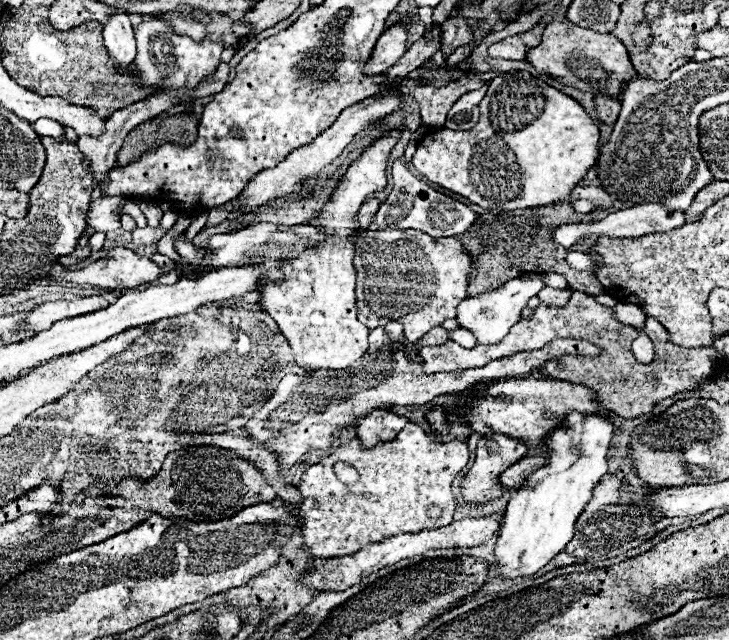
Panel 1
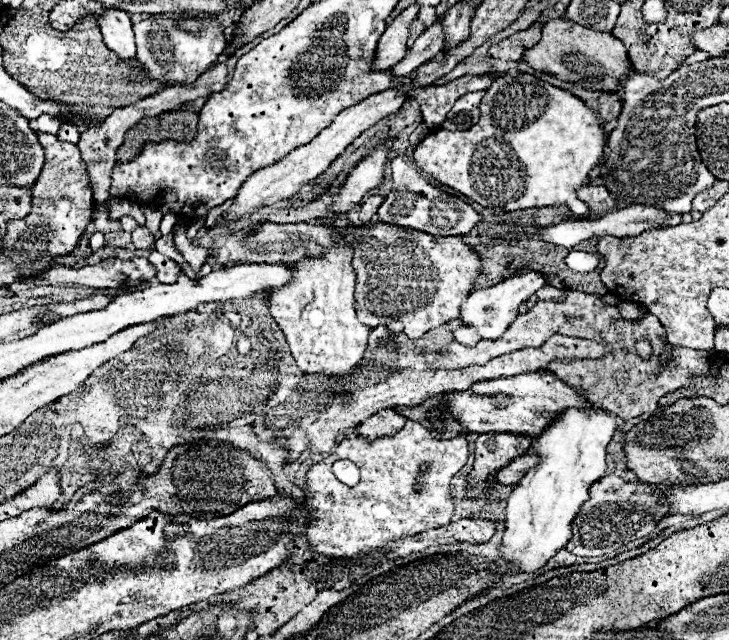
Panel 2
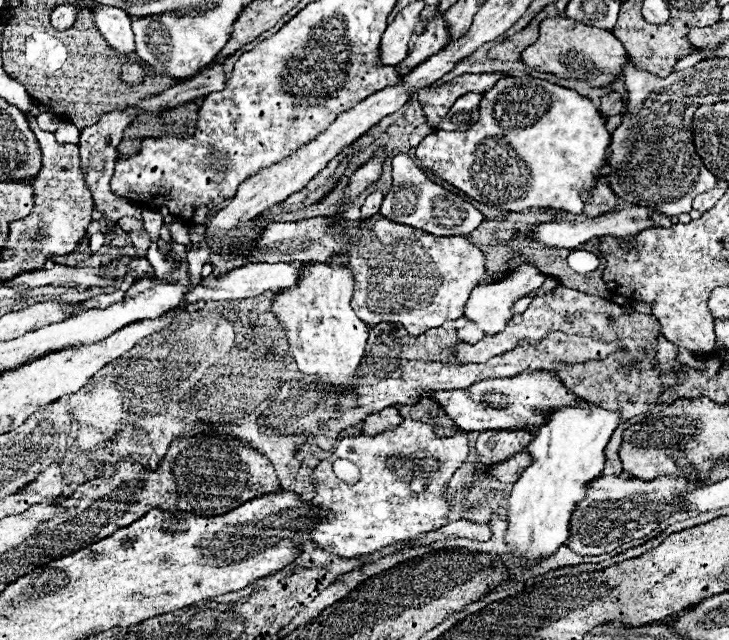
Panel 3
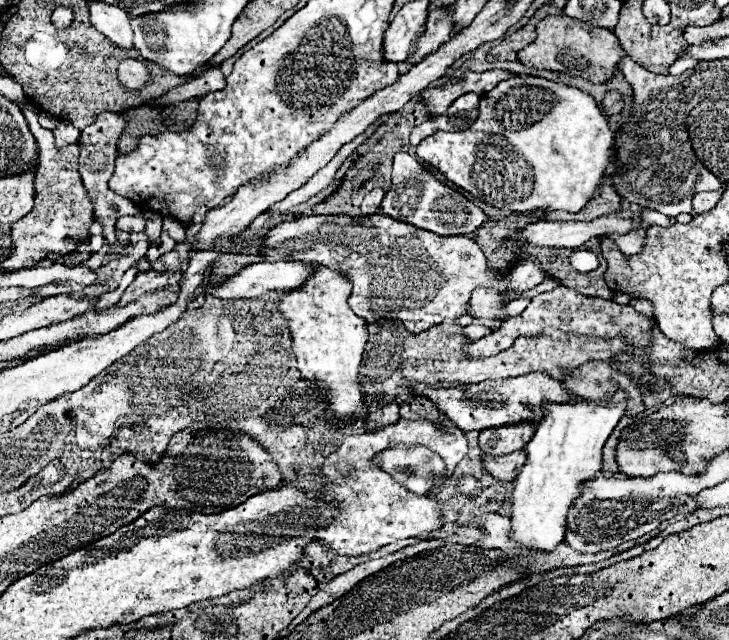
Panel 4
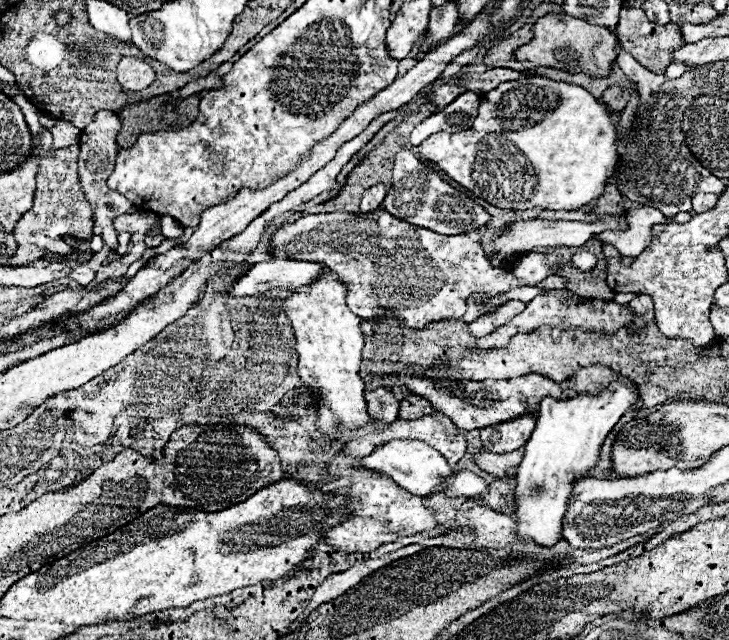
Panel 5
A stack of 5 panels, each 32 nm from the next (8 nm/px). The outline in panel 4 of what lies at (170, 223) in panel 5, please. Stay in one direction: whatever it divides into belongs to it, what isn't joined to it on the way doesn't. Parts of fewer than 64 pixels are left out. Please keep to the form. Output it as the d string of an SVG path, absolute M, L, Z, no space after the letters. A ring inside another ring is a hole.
M168 215L164 216L162 230L165 231L177 243L184 243L186 237L186 227L182 223L172 219L172 217Z

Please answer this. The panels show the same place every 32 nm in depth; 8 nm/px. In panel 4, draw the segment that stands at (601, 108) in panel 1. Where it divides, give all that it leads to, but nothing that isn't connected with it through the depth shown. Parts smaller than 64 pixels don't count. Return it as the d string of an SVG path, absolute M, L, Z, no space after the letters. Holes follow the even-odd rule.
M610 90L604 98L602 98L602 110L606 110L606 116L612 114L620 114L624 108L624 96L618 90Z

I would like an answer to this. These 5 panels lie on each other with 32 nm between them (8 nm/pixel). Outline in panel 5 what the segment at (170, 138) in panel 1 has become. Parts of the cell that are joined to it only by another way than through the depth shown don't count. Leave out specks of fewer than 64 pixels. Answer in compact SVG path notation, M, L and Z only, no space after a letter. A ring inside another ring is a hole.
M166 94L142 100L138 104L124 106L118 116L122 120L122 130L118 134L118 146L130 148L136 144L142 132L154 130L178 130L192 124L198 116L200 96L190 96L184 100L166 100Z

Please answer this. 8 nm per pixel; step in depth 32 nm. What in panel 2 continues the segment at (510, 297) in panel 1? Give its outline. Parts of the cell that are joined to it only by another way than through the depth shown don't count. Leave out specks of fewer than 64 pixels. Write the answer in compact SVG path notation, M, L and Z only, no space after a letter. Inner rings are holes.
M520 270L518 276L512 276L506 280L506 284L497 284L490 288L483 288L472 292L464 304L460 306L460 320L466 326L472 326L478 330L480 340L496 340L498 336L502 336L502 332L506 332L506 328L510 328L510 324L518 318L518 308L522 302L526 302L530 296L536 294L536 290L540 290L544 286L544 276L536 270Z

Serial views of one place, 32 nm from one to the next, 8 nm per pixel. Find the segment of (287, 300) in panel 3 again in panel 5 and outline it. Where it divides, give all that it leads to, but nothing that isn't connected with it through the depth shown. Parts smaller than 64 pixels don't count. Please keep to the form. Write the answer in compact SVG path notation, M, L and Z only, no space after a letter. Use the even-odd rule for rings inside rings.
M324 270L314 282L310 282L304 292L294 292L284 298L282 310L290 318L294 336L296 336L296 354L298 354L298 374L304 384L308 384L318 396L318 420L316 426L332 436L342 430L384 428L370 418L364 400L364 384L358 376L360 358L364 348L362 320L346 306L348 286L340 282L334 272Z

